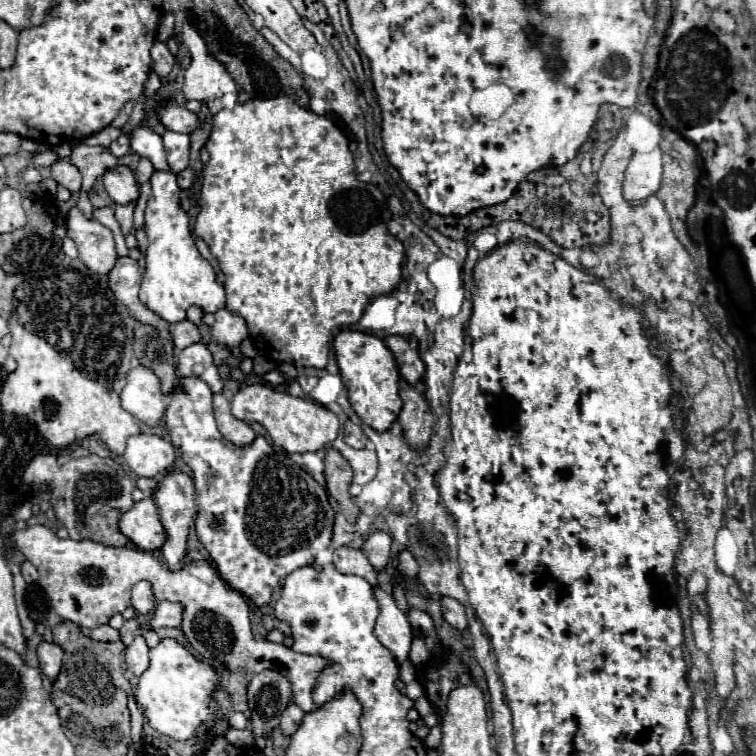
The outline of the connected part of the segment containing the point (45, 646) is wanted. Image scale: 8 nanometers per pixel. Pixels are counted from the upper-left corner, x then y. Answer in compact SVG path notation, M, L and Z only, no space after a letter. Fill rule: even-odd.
M41 642L39 650L37 650L37 656L39 656L41 672L53 682L59 674L59 668L61 668L61 658L63 658L61 646L57 646L53 642Z

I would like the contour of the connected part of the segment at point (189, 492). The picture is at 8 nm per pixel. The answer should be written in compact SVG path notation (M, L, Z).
M171 472L169 476L163 478L163 484L153 494L153 500L159 506L161 522L163 522L165 530L167 530L167 542L161 548L163 558L165 558L165 566L169 566L169 570L181 570L181 566L185 564L183 558L187 554L187 534L189 534L189 528L191 528L191 524L193 524L193 520L197 516L193 480L185 472Z

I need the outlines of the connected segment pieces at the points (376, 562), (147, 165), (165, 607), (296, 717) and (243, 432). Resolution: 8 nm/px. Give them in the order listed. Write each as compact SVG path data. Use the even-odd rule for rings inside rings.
M381 530L369 534L363 544L363 552L367 554L367 558L375 570L383 570L387 566L389 548L391 548L391 536Z
M141 158L141 160L139 160L139 166L137 166L137 172L135 172L137 182L139 182L139 184L141 184L141 182L147 182L153 172L155 172L155 170L153 170L153 164L151 164L147 158Z
M159 602L147 628L181 626L181 614L183 614L183 610L181 610L179 602Z
M289 704L289 706L285 708L285 712L281 714L281 724L279 724L279 730L283 732L283 736L293 736L295 730L299 728L303 716L305 716L305 712L303 712L299 706Z
M215 394L213 408L215 408L217 426L219 426L219 430L227 442L233 442L235 446L249 446L255 440L257 434L249 428L249 424L237 420L231 414L231 404L223 394Z

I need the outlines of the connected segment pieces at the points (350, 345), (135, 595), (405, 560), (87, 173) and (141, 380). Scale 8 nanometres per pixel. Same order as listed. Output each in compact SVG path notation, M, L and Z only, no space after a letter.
M343 330L335 336L335 354L337 364L341 370L343 384L349 392L349 402L363 424L371 426L377 432L385 432L393 426L401 412L401 398L399 398L399 370L391 350L373 334Z
M137 582L131 590L131 606L139 612L139 614L149 614L155 608L155 598L151 592L151 584L149 582Z
M401 550L401 554L399 554L399 566L397 568L399 568L401 576L407 576L407 578L415 578L417 572L419 572L419 566L417 566L417 562L411 556L409 550Z
M77 144L73 146L73 154L71 154L71 162L79 168L79 172L83 174L83 186L79 190L79 200L77 206L83 210L83 214L87 218L91 218L93 214L93 206L89 202L89 190L95 182L97 176L105 174L107 170L117 166L117 158L103 146L87 146L87 144Z
M145 366L127 374L127 386L121 392L123 408L147 426L157 426L165 414L159 378Z

